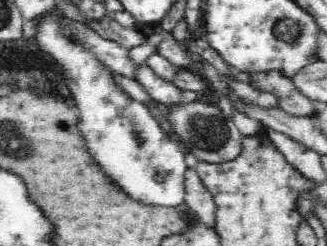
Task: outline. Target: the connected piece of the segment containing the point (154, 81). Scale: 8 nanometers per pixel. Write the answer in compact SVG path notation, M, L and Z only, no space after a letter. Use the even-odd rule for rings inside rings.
M149 64L135 65L134 80L147 94L147 98L159 105L171 105L182 99L181 90L174 83L161 79Z

